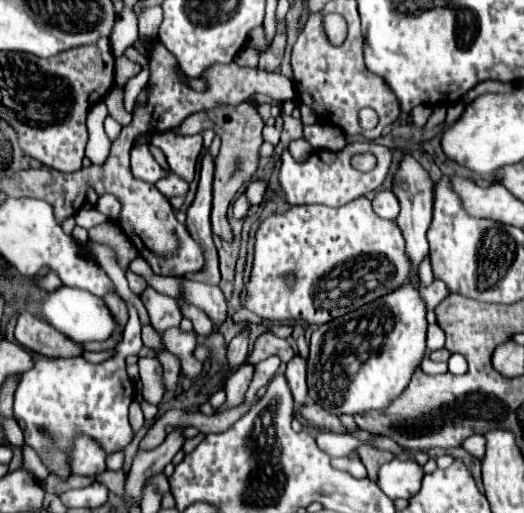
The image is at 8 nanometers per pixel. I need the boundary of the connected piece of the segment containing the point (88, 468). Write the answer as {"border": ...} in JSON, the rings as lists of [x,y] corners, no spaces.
{"border":[[[78,436],[78,440],[74,442],[70,464],[74,474],[82,474],[82,476],[94,476],[106,470],[102,448],[98,448],[98,444],[88,436]]]}

